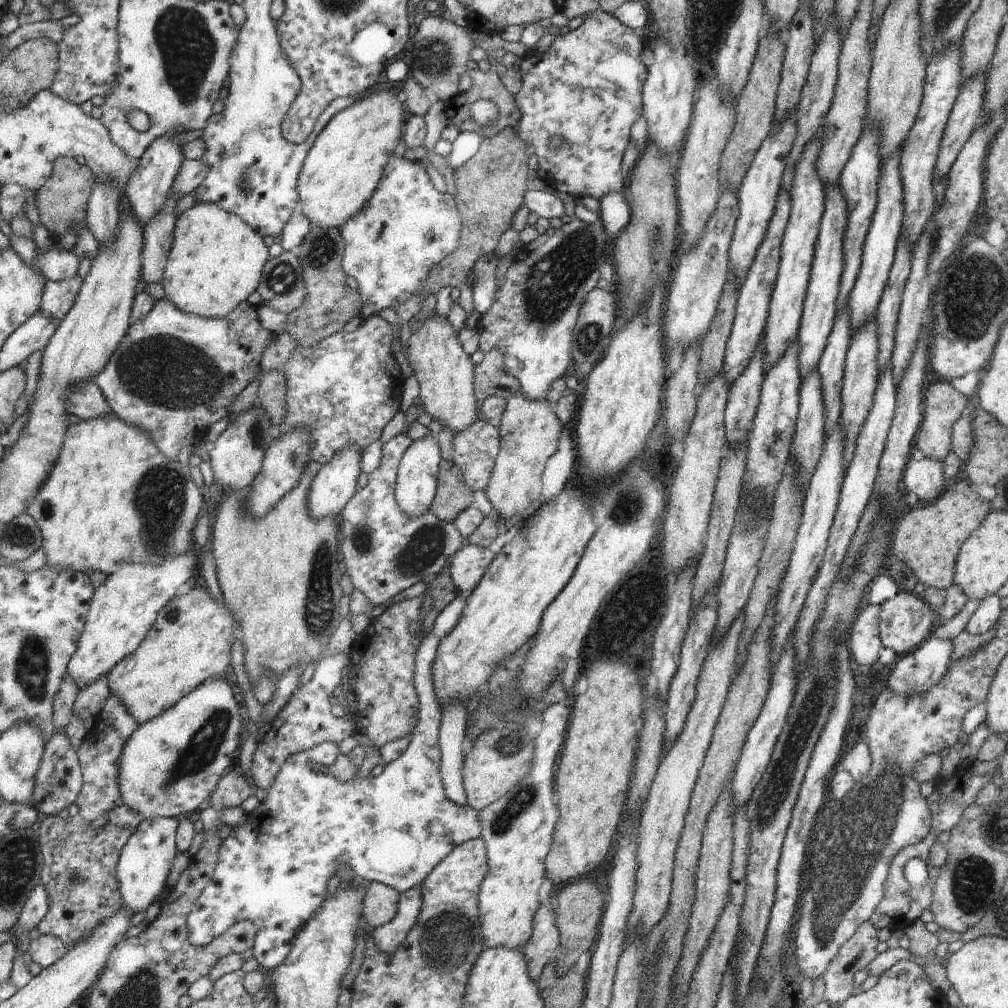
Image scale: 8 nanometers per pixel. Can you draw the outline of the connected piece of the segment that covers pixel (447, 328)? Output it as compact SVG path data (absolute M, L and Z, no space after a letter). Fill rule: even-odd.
M435 311L418 329L412 331L407 347L408 362L420 386L418 401L423 405L422 412L428 412L432 420L438 420L443 428L454 433L472 426L478 414L477 398L473 395L475 364L462 349L458 336L459 333L454 331L447 318L441 319Z

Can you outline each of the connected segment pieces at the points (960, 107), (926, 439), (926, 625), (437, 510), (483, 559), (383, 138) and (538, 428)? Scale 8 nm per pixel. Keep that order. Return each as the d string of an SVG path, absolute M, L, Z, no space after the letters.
M984 74L972 77L962 86L940 139L939 153L933 170L934 179L942 181L947 178L958 153L972 136L975 127L982 122L984 91Z
M949 381L932 384L923 394L923 419L918 428L914 447L922 450L925 457L942 461L951 451L951 430L953 424L962 416L968 400L960 394Z
M898 591L894 598L885 600L879 605L881 608L879 635L884 647L892 648L896 654L906 654L932 636L932 625L937 615L915 592Z
M441 459L437 479L436 496L429 510L439 519L452 523L460 512L474 506L473 492L466 486L462 471L451 459Z
M466 545L448 562L449 575L458 592L472 592L482 580L495 554L488 547Z
M368 92L364 95L360 100L356 101L356 104L348 107L347 109L341 111L336 114L327 124L327 126L318 134L315 139L312 148L308 151L306 155L305 161L303 162L303 167L301 168L300 174L297 178L297 193L299 194L299 209L306 218L312 224L318 225L323 229L339 229L345 224L349 218L352 218L357 212L362 210L362 207L370 200L372 193L376 190L376 186L378 186L378 182L380 182L380 178L382 178L382 171L388 162L389 156L394 153L394 149L398 144L398 140L400 140L403 131L402 128L404 126L404 112L405 105L402 96L395 96L392 92L377 92L376 94L372 94L373 92Z
M518 392L507 400L507 405L505 406L505 411L498 428L501 440L499 444L499 453L495 458L488 486L486 486L483 491L488 502L492 504L493 510L499 514L500 519L506 520L508 526L513 523L512 531L524 525L525 520L528 520L528 518L534 515L535 511L542 506L539 501L541 500L541 492L543 489L543 470L545 469L548 458L558 450L558 438L562 431L562 427L563 424L556 416L553 404L547 399L539 401L530 400L521 392Z

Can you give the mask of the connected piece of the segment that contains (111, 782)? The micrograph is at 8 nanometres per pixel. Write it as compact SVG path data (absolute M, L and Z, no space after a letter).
M112 694L94 719L93 728L88 731L82 746L77 750L83 785L75 803L79 815L87 821L94 821L123 804L119 789L119 760L126 741L136 732L138 725L119 698Z

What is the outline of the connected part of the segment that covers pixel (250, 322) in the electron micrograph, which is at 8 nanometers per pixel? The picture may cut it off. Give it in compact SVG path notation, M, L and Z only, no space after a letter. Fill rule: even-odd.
M164 297L155 301L154 308L146 315L144 320L130 325L126 336L120 341L118 348L110 357L108 364L100 374L93 378L93 381L98 385L102 391L106 402L109 402L110 408L117 417L120 417L126 424L142 429L148 437L154 441L158 450L162 451L164 456L167 456L172 461L178 460L180 451L191 444L200 444L207 430L218 420L222 420L224 416L229 415L230 406L234 404L238 395L252 382L258 378L260 360L262 352L272 344L273 333L266 330L259 322L257 307L248 303L248 301L241 302L230 314L227 314L221 319L207 319L198 315L182 312L170 299Z

